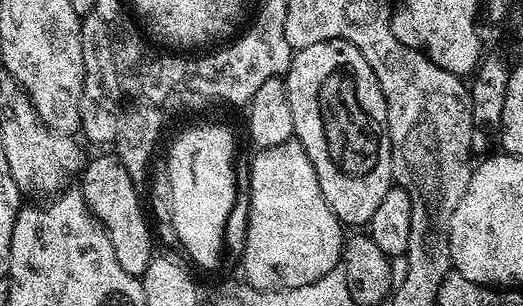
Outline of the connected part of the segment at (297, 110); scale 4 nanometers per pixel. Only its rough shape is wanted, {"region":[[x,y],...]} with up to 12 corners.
{"region":[[344,39],[291,56],[294,137],[343,226],[394,179],[386,100]]}

